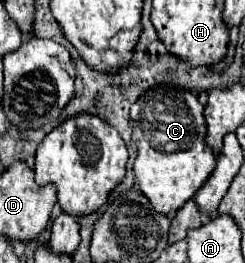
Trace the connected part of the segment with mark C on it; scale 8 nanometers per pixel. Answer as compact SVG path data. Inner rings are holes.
M157 86L147 90L131 106L133 142L137 144L137 158L133 164L135 180L141 194L145 194L155 212L171 216L207 182L215 170L215 154L205 144L205 118L197 94L171 86Z

